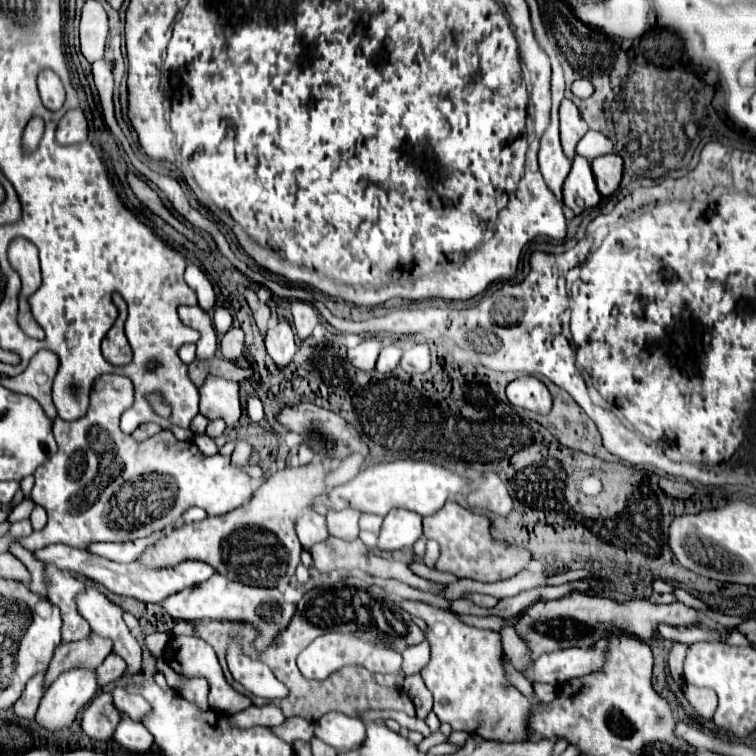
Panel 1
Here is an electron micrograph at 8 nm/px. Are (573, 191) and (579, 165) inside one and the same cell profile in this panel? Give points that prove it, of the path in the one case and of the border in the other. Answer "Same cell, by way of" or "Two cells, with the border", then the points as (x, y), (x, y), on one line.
Same cell, by way of (574, 178)

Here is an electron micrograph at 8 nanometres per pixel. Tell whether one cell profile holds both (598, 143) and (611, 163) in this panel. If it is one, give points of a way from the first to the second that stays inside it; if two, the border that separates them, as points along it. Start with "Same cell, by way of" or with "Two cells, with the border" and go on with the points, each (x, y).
Two cells, with the border (591, 161), (595, 160), (596, 158), (599, 158), (600, 156), (605, 156), (606, 154), (611, 154), (614, 152)

